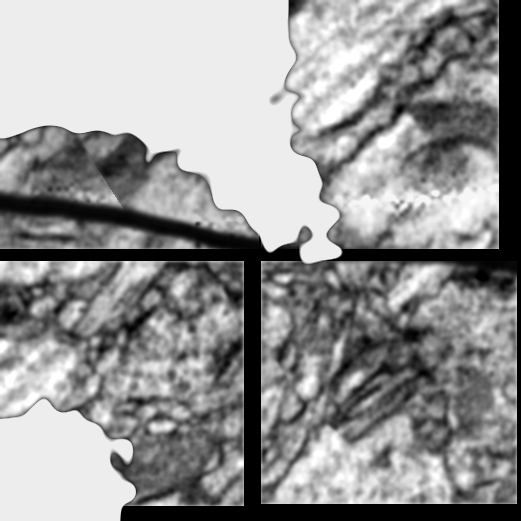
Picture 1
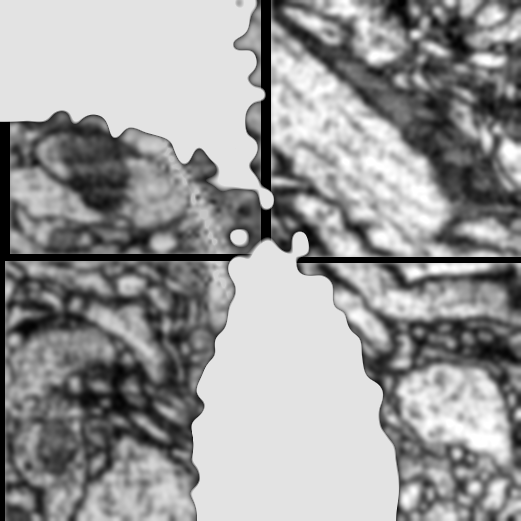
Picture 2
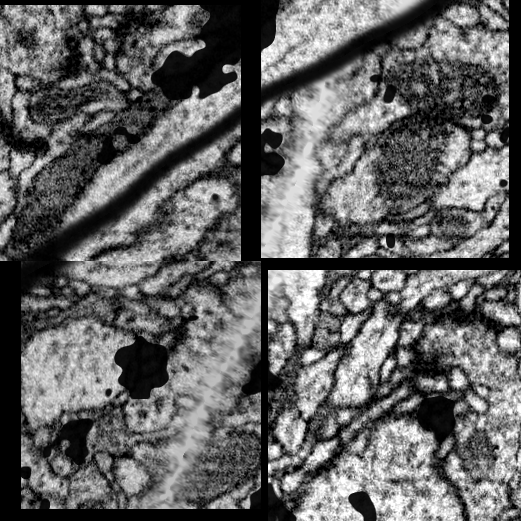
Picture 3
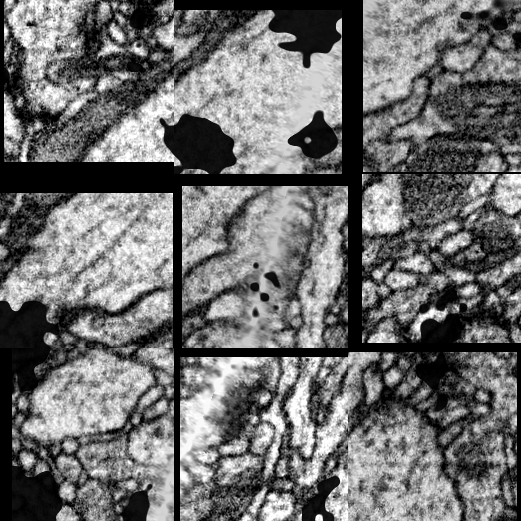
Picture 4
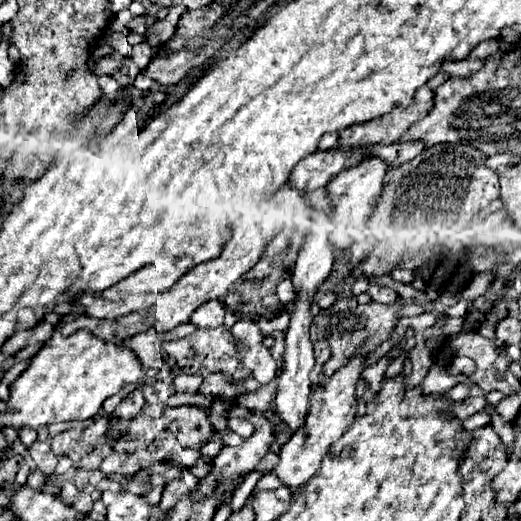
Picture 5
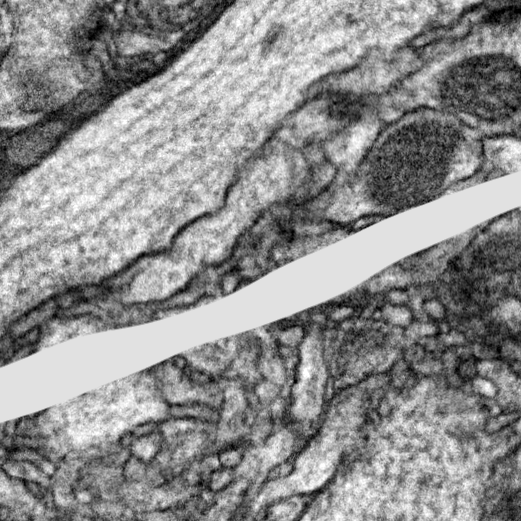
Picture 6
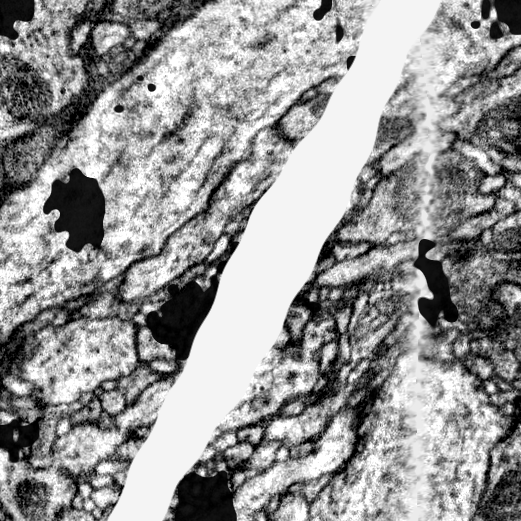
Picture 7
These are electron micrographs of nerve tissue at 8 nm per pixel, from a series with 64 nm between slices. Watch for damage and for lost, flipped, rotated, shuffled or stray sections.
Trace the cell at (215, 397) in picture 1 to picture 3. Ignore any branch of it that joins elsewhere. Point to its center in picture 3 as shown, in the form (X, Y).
(312, 383)

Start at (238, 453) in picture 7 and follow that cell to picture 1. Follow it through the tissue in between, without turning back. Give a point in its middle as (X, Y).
(160, 425)

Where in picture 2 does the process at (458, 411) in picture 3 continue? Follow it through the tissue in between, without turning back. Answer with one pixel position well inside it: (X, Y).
(95, 431)

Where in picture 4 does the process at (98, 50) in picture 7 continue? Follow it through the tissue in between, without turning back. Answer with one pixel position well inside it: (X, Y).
(174, 48)

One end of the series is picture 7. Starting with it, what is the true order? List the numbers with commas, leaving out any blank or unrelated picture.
7, 6, 5, 4, 3, 2, 1

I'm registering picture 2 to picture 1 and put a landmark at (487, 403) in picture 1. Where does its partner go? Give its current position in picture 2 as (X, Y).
(44, 439)

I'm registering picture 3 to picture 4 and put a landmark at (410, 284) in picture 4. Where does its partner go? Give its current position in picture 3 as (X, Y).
(394, 285)

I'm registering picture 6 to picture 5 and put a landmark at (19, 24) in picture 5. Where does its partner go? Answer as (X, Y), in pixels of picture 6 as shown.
(5, 13)

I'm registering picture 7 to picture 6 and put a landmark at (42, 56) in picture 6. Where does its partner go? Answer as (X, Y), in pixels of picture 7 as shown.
(22, 53)

